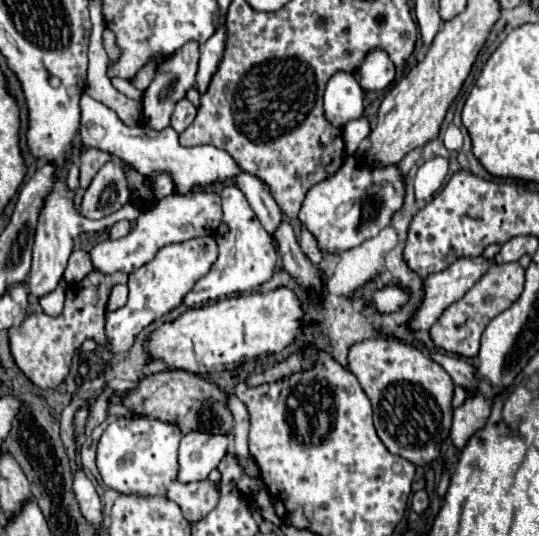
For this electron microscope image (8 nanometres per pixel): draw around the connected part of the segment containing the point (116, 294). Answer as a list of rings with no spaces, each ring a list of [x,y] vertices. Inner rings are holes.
[[[126,284],[115,285],[109,295],[106,308],[108,310],[118,310],[120,306],[124,306],[128,299],[128,286]]]

